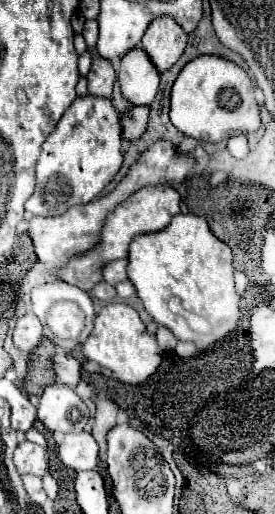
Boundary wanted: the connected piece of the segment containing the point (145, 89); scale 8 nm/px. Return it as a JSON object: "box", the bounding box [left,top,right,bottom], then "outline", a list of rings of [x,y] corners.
{"box":[117,48,159,106],"outline":[[[131,48],[123,54],[117,72],[119,88],[131,104],[149,106],[159,90],[159,72],[151,66],[151,58],[143,54],[143,48]]]}

